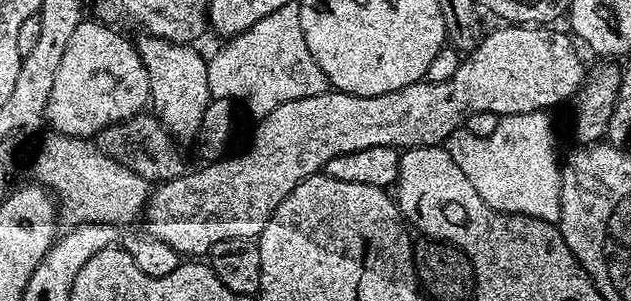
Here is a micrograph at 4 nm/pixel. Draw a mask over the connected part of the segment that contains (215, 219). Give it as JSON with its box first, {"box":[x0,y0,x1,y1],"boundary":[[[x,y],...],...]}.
{"box":[147,25,586,257],"boundary":[[[500,25],[497,31],[489,30],[477,47],[461,58],[450,81],[421,81],[378,97],[358,97],[345,91],[327,89],[318,96],[302,97],[301,100],[278,105],[256,123],[252,144],[248,148],[245,146],[227,159],[209,162],[209,167],[201,171],[189,170],[174,181],[159,184],[148,196],[147,234],[158,237],[158,241],[166,241],[170,249],[182,257],[204,257],[210,248],[218,245],[218,241],[255,240],[259,237],[262,229],[266,229],[266,221],[270,221],[274,209],[282,205],[285,197],[304,179],[321,174],[325,165],[334,157],[342,157],[342,153],[358,153],[358,149],[379,147],[438,147],[447,144],[448,138],[461,130],[474,113],[517,115],[553,109],[559,103],[567,104],[584,82],[586,67],[576,56],[577,44],[573,36],[567,30],[556,29],[552,25]]]}

